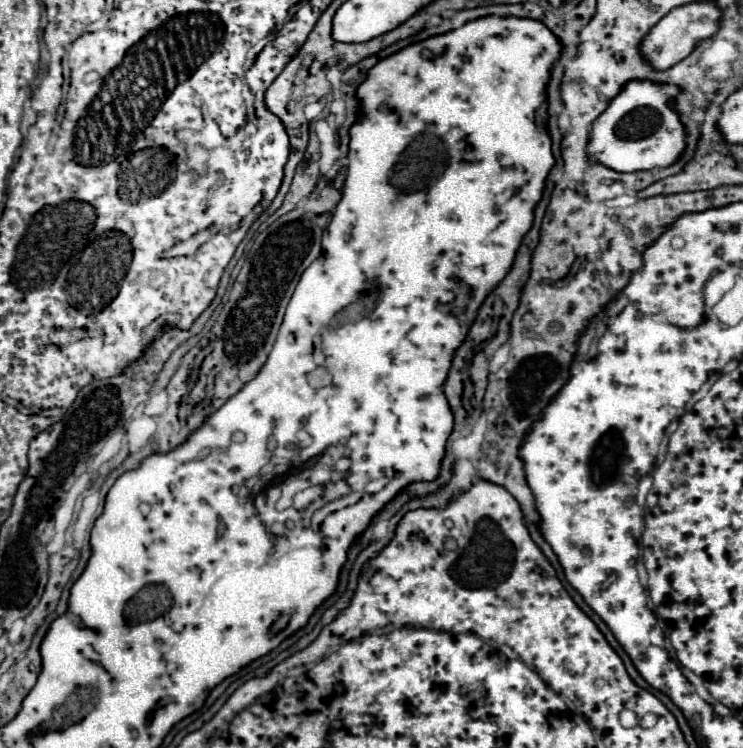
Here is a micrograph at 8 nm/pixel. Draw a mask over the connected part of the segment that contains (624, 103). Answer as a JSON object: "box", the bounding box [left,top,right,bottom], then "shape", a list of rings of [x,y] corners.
{"box":[586,80,686,172],"shape":[[[634,80],[632,84],[626,84],[622,92],[608,104],[608,108],[592,122],[590,140],[586,144],[588,158],[616,172],[638,172],[674,164],[680,158],[686,144],[684,144],[684,126],[680,124],[678,114],[670,106],[672,96],[676,96],[676,92],[672,92],[672,88],[668,88],[666,84],[652,84],[650,80],[640,82]]]}

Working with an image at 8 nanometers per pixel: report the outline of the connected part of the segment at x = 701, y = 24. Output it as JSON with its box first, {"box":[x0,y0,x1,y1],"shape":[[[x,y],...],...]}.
{"box":[640,2,720,70],"shape":[[[692,2],[692,4],[686,4],[684,8],[674,8],[642,38],[640,54],[654,70],[666,70],[678,64],[680,60],[684,60],[700,40],[712,38],[718,32],[718,20],[720,20],[720,12],[716,12],[712,4]]]}

